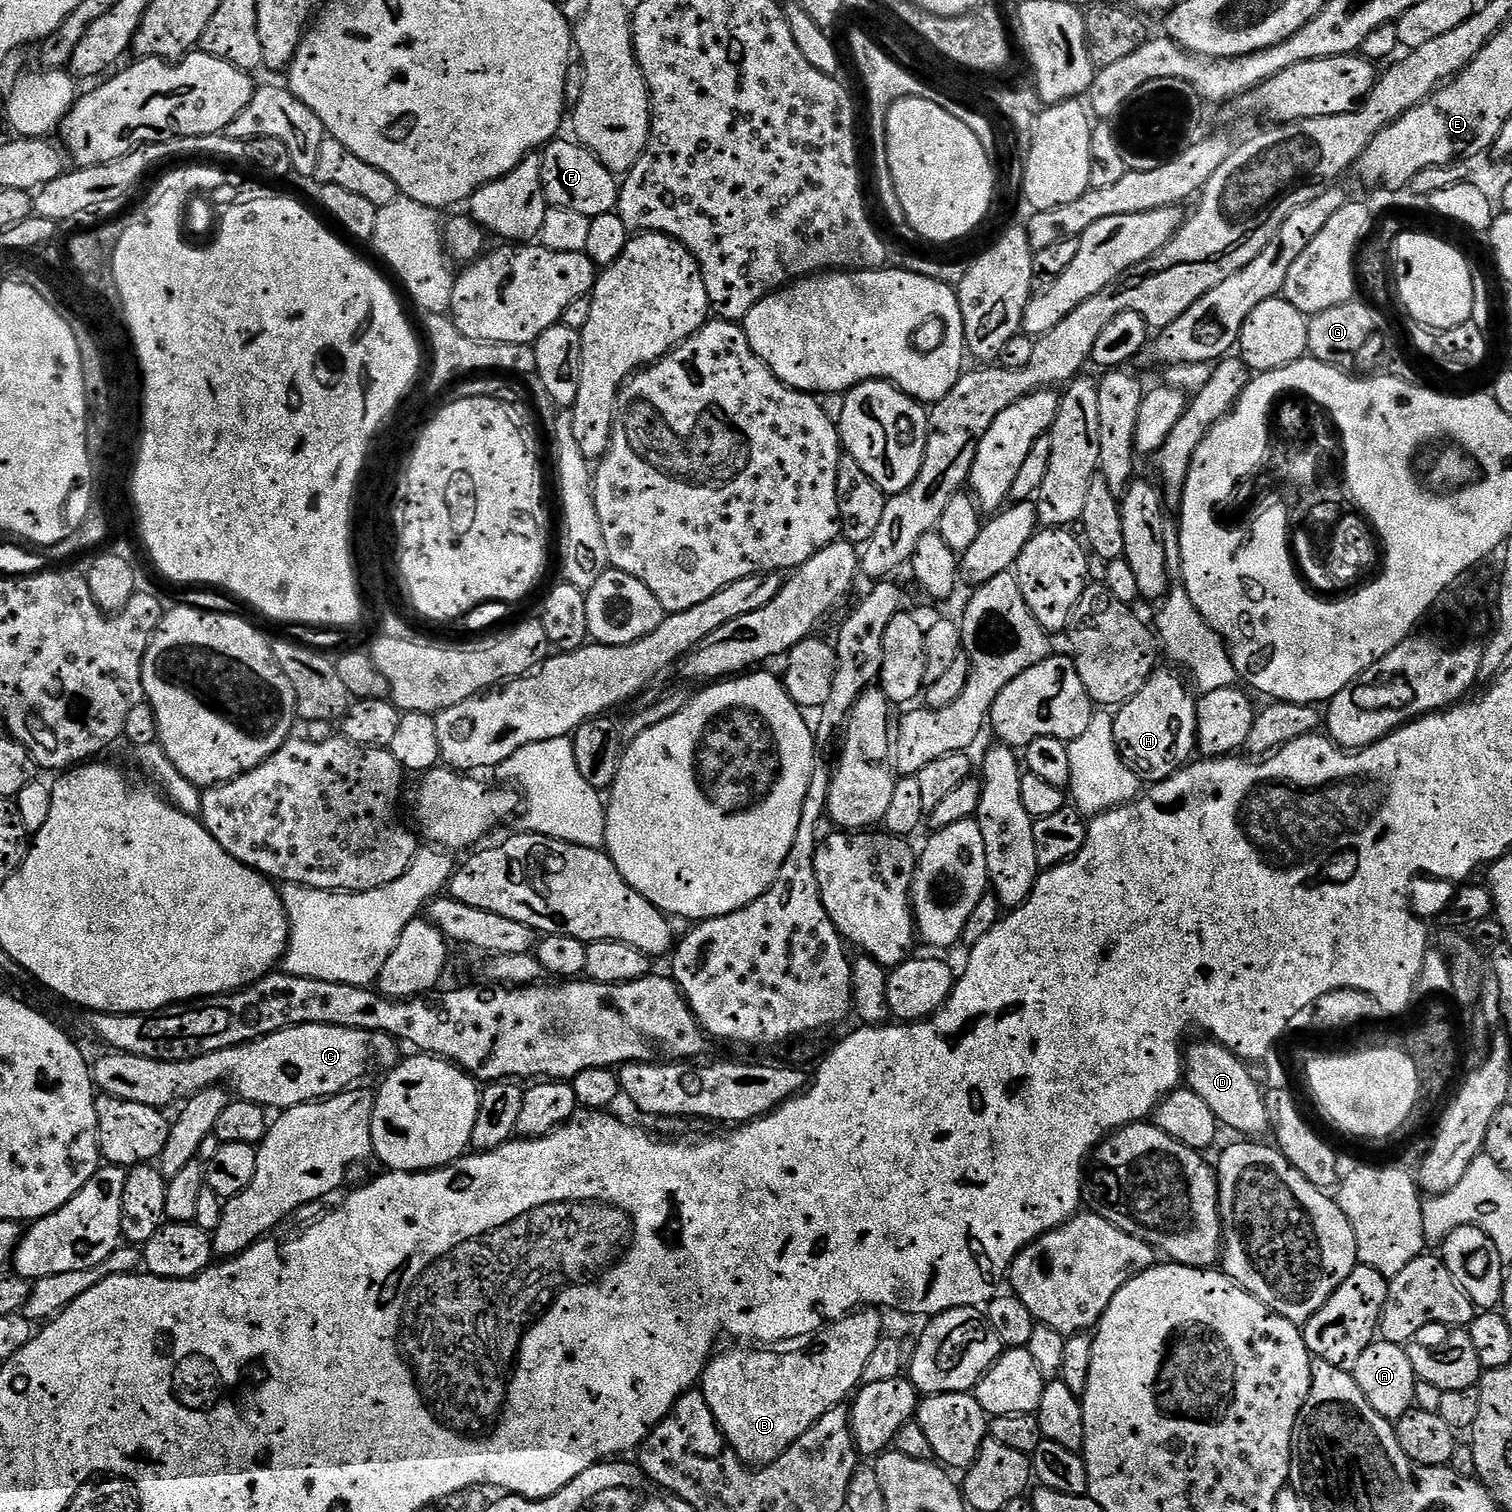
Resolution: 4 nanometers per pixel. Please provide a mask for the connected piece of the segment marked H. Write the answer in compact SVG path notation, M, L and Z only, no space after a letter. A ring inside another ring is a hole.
M1161 667L1124 704L1119 705L1112 736L1116 739L1115 751L1134 769L1137 777L1147 772L1164 772L1175 776L1193 759L1192 751L1198 748L1196 739L1196 706L1179 671ZM1176 671L1176 672L1171 672ZM1192 756L1192 757L1191 757Z

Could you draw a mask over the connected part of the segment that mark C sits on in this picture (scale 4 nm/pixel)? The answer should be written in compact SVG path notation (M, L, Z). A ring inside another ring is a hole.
M303 1024L302 1026L294 1026L293 1028L284 1028L281 1032L275 1032L269 1036L264 1036L261 1040L253 1040L250 1044L241 1044L239 1048L227 1048L221 1052L211 1052L205 1056L194 1056L191 1060L178 1060L169 1062L167 1060L147 1060L141 1056L129 1056L126 1052L116 1052L115 1054L108 1054L112 1056L104 1056L92 1068L92 1079L95 1087L99 1089L105 1096L113 1096L114 1098L122 1098L126 1102L142 1102L151 1108L158 1108L161 1110L167 1109L167 1104L171 1100L179 1101L181 1098L193 1096L196 1092L201 1092L207 1088L215 1088L221 1082L228 1082L224 1080L232 1080L231 1087L236 1087L235 1095L242 1100L249 1100L255 1104L263 1104L265 1109L283 1110L285 1108L293 1108L299 1104L307 1104L309 1102L319 1102L327 1097L336 1096L339 1092L347 1092L349 1088L353 1087L364 1076L364 1071L371 1066L371 1056L376 1052L376 1044L373 1033L364 1032L363 1030L354 1030L353 1028L339 1028L338 1026L330 1026L329 1024Z

